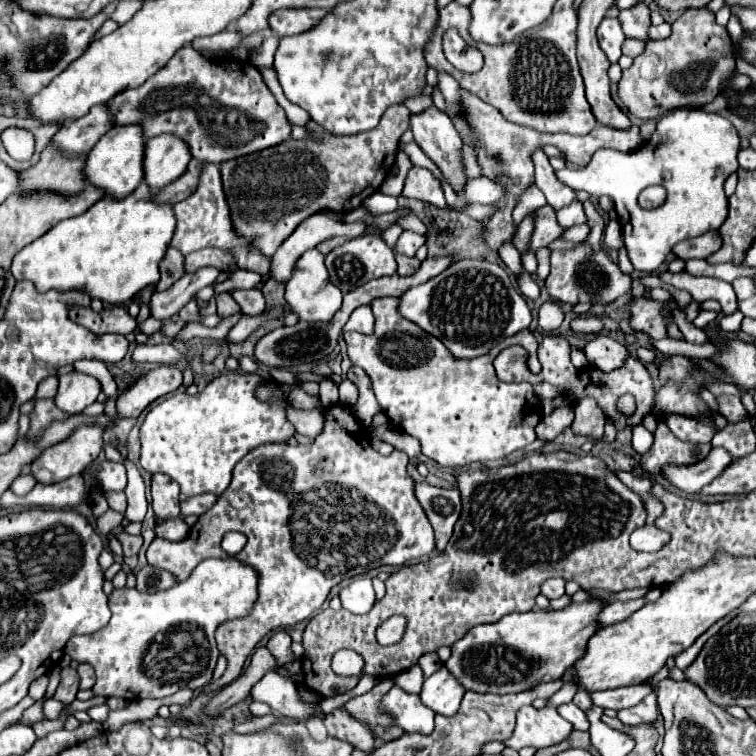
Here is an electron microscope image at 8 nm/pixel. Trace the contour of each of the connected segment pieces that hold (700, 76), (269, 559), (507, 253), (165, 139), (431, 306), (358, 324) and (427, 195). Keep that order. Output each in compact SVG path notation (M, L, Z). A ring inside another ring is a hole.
M689 8L671 24L669 38L647 42L643 54L633 60L633 66L623 70L617 86L619 98L627 110L641 120L651 120L661 118L675 108L713 102L721 92L721 84L735 74L735 58L727 30L715 22L713 12L705 8Z
M329 406L325 410L325 418L325 428L311 446L263 444L251 450L233 470L229 488L217 498L215 506L199 516L185 540L169 542L155 538L147 548L147 560L151 566L169 570L179 580L185 580L201 560L229 558L229 554L221 548L221 540L227 532L235 530L247 536L245 548L235 554L235 558L257 570L259 598L255 600L255 606L247 618L223 622L223 626L219 626L215 632L217 646L229 660L225 674L217 682L219 688L227 686L241 674L247 656L267 632L281 626L293 626L309 618L321 608L329 590L339 582L383 564L401 566L409 560L417 560L435 552L435 532L431 530L423 508L415 500L413 480L405 470L409 462L407 454L395 450L389 456L381 456L375 452L369 444L369 434L359 422L353 420L347 406Z
M506 242L499 249L499 256L506 266L514 273L516 278L519 277L522 271L521 256L512 242Z
M163 134L147 140L143 156L143 172L147 186L157 192L163 186L171 184L187 170L189 160L189 146L173 134Z
M457 260L439 276L409 288L399 298L399 314L439 338L455 358L471 360L487 354L503 338L531 324L531 310L509 274L487 260Z
M359 306L357 310L353 310L343 332L355 330L355 332L361 332L361 334L371 334L373 328L375 328L375 316L371 312L371 306Z
M413 166L407 172L401 196L423 200L423 202L429 202L429 204L433 204L437 208L445 208L447 206L439 180L425 168L415 168Z

